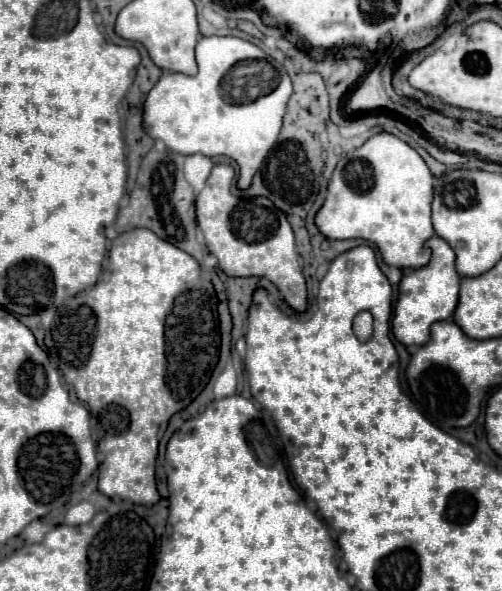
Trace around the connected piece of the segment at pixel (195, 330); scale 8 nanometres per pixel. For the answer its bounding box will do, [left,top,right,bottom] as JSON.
[46,229,220,505]

